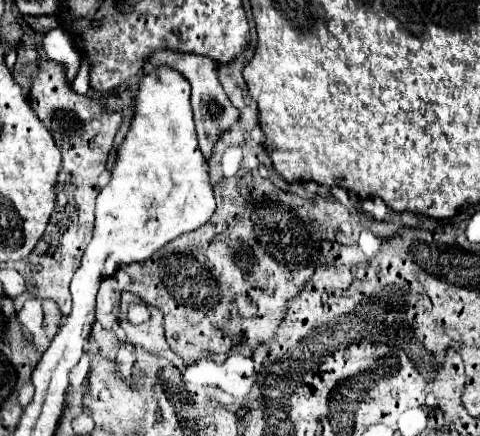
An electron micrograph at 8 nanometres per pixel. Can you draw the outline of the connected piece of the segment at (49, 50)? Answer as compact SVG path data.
M54 28L54 30L46 32L46 36L44 36L44 52L48 54L48 58L66 64L66 68L70 70L68 76L70 76L70 82L72 82L78 68L80 68L82 56L70 46L68 34L62 28Z

